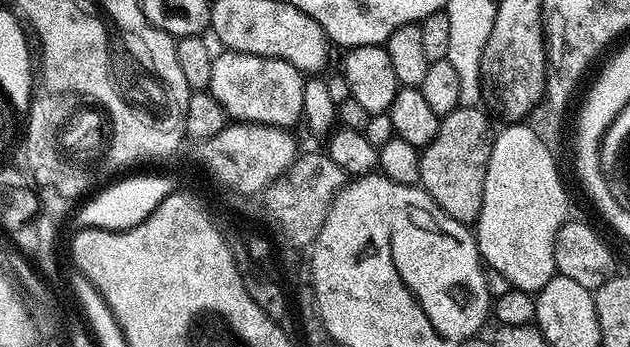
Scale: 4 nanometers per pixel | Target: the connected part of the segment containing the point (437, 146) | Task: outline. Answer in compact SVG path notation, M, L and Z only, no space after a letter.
M459 107L441 118L435 139L420 150L420 188L435 199L439 208L459 223L472 226L483 207L483 187L487 179L487 163L491 159L494 134L489 133L489 121L484 108Z

